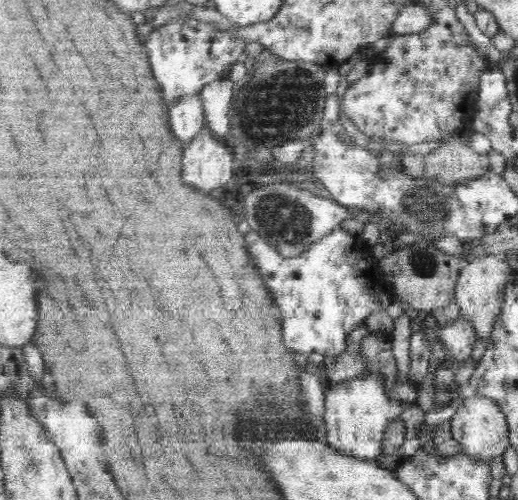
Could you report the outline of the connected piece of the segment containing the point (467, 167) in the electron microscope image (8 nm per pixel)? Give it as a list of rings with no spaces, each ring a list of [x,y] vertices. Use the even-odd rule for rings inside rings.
[[[469,133],[454,135],[444,147],[424,157],[428,178],[448,188],[472,184],[490,172],[488,154],[476,153],[466,145]]]

